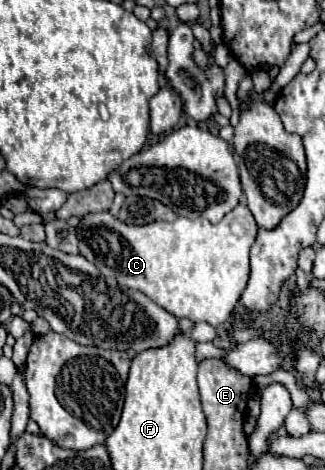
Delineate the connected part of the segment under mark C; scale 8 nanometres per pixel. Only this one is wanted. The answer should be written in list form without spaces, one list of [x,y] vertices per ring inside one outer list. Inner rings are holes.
[[[242,200],[218,224],[210,224],[206,218],[176,218],[174,222],[124,226],[110,212],[98,212],[84,216],[76,232],[82,256],[100,266],[104,276],[116,278],[120,286],[144,292],[176,318],[184,316],[192,322],[220,326],[230,320],[248,284],[248,252],[256,240],[258,226]]]

